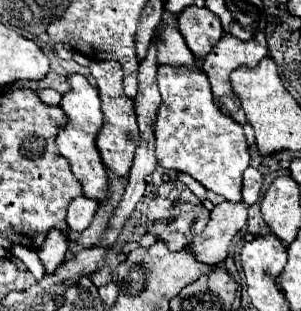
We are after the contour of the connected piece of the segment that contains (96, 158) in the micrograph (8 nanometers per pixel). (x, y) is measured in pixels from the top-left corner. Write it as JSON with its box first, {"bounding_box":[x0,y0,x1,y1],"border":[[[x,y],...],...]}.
{"bounding_box":[56,74,108,202],"border":[[[68,74],[68,82],[70,82],[70,92],[66,92],[60,100],[60,108],[64,110],[68,122],[60,126],[56,144],[58,144],[60,154],[70,162],[74,176],[80,180],[84,188],[84,196],[104,202],[108,194],[108,182],[106,182],[106,170],[104,170],[102,158],[96,148],[96,134],[102,126],[100,96],[98,96],[96,86],[92,86],[82,74]]]}

